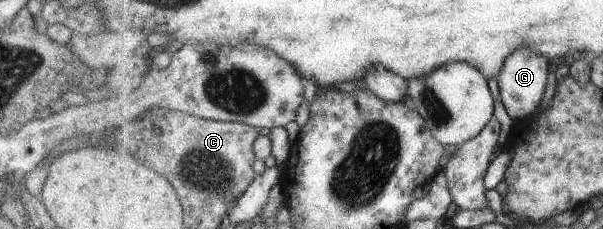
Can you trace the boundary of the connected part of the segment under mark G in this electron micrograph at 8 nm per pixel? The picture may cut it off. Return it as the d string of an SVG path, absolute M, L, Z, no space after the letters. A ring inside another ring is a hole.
M521 47L503 64L503 69L498 77L501 102L514 122L523 121L523 117L529 117L541 105L541 99L545 95L547 81L549 81L549 77L547 77L549 69L551 69L549 61L543 55L539 55L537 51L531 51L529 47Z

